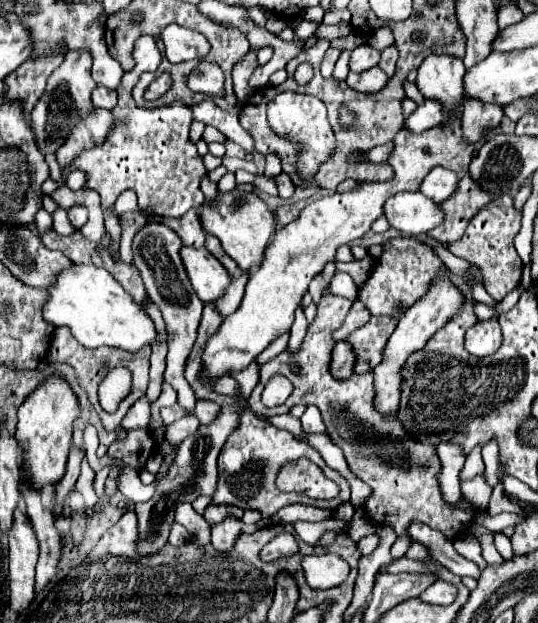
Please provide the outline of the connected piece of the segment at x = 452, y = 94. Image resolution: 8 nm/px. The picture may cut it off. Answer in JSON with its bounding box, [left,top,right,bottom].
[417,54,463,112]

